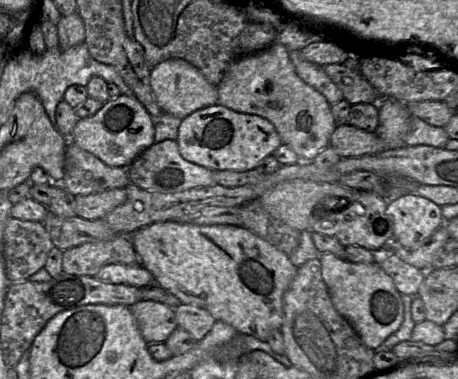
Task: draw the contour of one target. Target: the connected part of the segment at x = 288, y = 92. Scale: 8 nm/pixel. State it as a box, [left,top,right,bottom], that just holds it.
[217,43,336,161]

